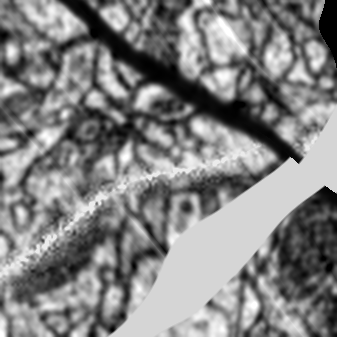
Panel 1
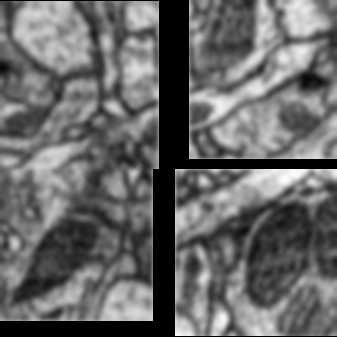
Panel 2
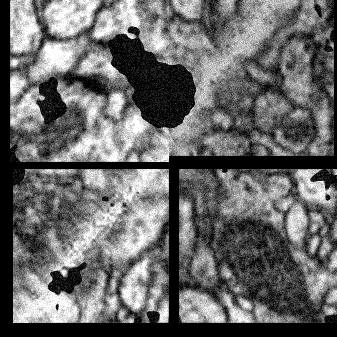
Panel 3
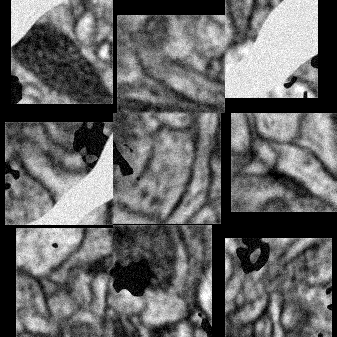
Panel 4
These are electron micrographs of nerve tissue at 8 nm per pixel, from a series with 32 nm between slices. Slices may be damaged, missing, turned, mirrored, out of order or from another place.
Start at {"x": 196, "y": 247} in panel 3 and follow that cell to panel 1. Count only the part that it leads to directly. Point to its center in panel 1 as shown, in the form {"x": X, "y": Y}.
{"x": 136, "y": 236}

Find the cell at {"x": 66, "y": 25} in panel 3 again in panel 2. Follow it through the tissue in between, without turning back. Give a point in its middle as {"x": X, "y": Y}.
{"x": 305, "y": 18}

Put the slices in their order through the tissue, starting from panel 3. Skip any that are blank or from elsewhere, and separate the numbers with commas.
3, 4, 1, 2

